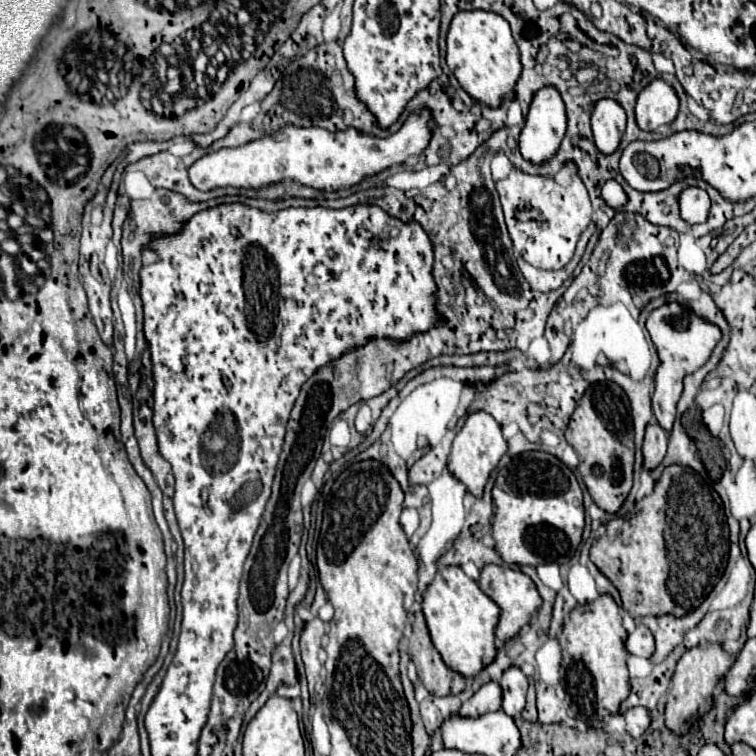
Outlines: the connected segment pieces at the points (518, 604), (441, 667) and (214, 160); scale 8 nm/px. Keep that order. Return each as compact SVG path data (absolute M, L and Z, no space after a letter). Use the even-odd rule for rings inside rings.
M496 564L484 566L484 568L482 568L482 576L480 576L480 580L478 580L478 586L480 586L480 590L482 590L488 598L492 598L492 600L500 606L500 610L502 610L500 622L498 622L498 626L496 626L496 636L498 636L502 642L514 638L514 636L522 630L522 626L530 622L532 614L538 612L540 606L542 606L542 598L540 598L538 590L536 590L536 584L532 582L532 578L526 576L526 574L520 572L520 570L512 570L510 566L496 566Z
M416 612L414 616L416 618L412 624L412 636L410 636L410 656L418 670L420 682L434 696L460 694L466 686L464 676L460 676L458 672L452 672L442 662L438 650L434 648L434 644L430 640L422 612Z
M412 114L404 126L388 136L376 138L360 134L358 130L328 132L322 128L296 128L286 126L278 134L248 142L238 148L222 148L206 154L190 166L190 182L198 190L214 188L264 188L278 182L298 182L314 190L340 190L360 184L364 178L376 176L382 170L404 164L410 156L418 156L430 140L430 114Z

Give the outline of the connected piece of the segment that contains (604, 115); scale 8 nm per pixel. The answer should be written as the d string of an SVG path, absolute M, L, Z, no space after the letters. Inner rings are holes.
M604 98L594 106L592 134L596 148L602 154L612 154L618 148L624 128L626 128L626 112L622 110L622 106L618 106L618 102Z

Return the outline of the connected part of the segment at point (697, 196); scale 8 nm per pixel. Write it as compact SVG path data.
M686 188L680 194L680 212L688 224L702 224L708 220L710 198L702 188Z

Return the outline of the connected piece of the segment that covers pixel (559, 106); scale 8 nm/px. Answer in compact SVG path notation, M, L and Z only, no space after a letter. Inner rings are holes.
M546 86L534 94L526 126L520 134L520 152L524 160L542 164L550 160L566 134L566 110L564 102L552 86Z

